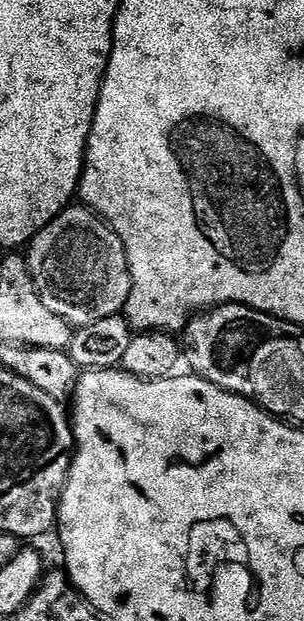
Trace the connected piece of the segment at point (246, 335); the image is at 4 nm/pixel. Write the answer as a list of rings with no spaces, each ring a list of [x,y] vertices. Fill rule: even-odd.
[[[219,304],[192,315],[185,329],[185,360],[191,363],[190,371],[221,386],[226,392],[239,392],[239,375],[244,375],[261,343],[259,328],[273,324],[272,317],[244,304]]]

